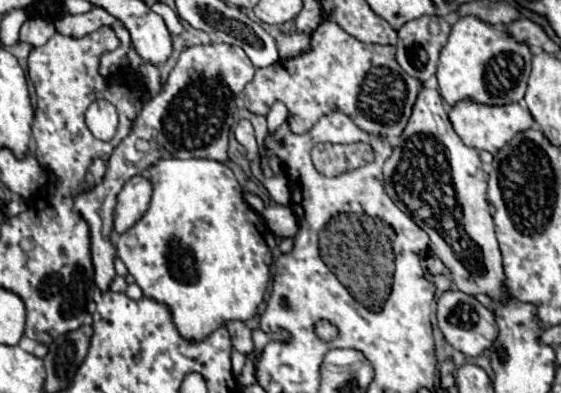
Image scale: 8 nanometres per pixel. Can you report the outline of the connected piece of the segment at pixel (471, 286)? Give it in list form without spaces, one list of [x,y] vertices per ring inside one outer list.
[[[423,85],[423,89],[419,91],[417,101],[413,105],[411,119],[405,131],[401,133],[397,147],[393,149],[393,155],[383,165],[383,175],[385,175],[387,195],[405,215],[409,215],[431,237],[431,251],[451,271],[457,289],[469,295],[485,293],[493,301],[503,301],[505,295],[503,261],[501,261],[501,251],[495,239],[495,227],[487,203],[487,173],[481,167],[479,151],[467,147],[453,131],[447,117],[445,103],[437,89],[427,89]]]

